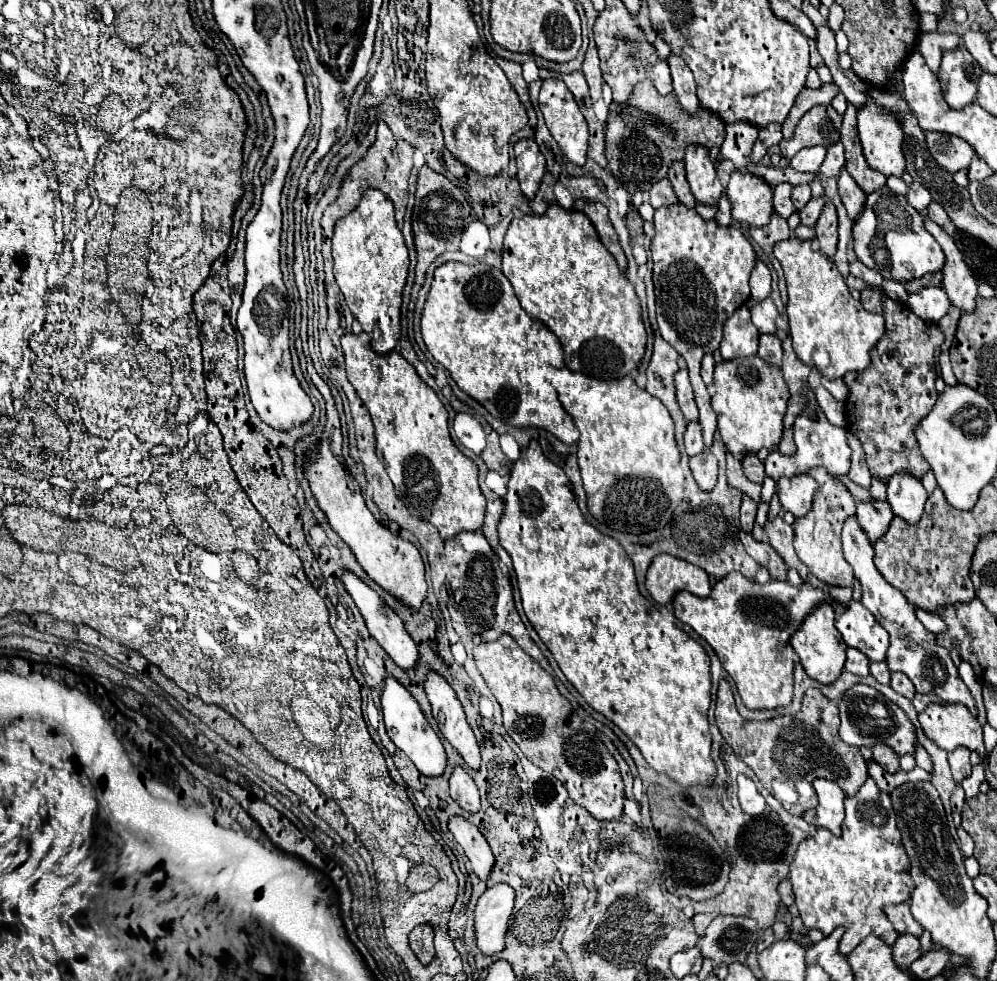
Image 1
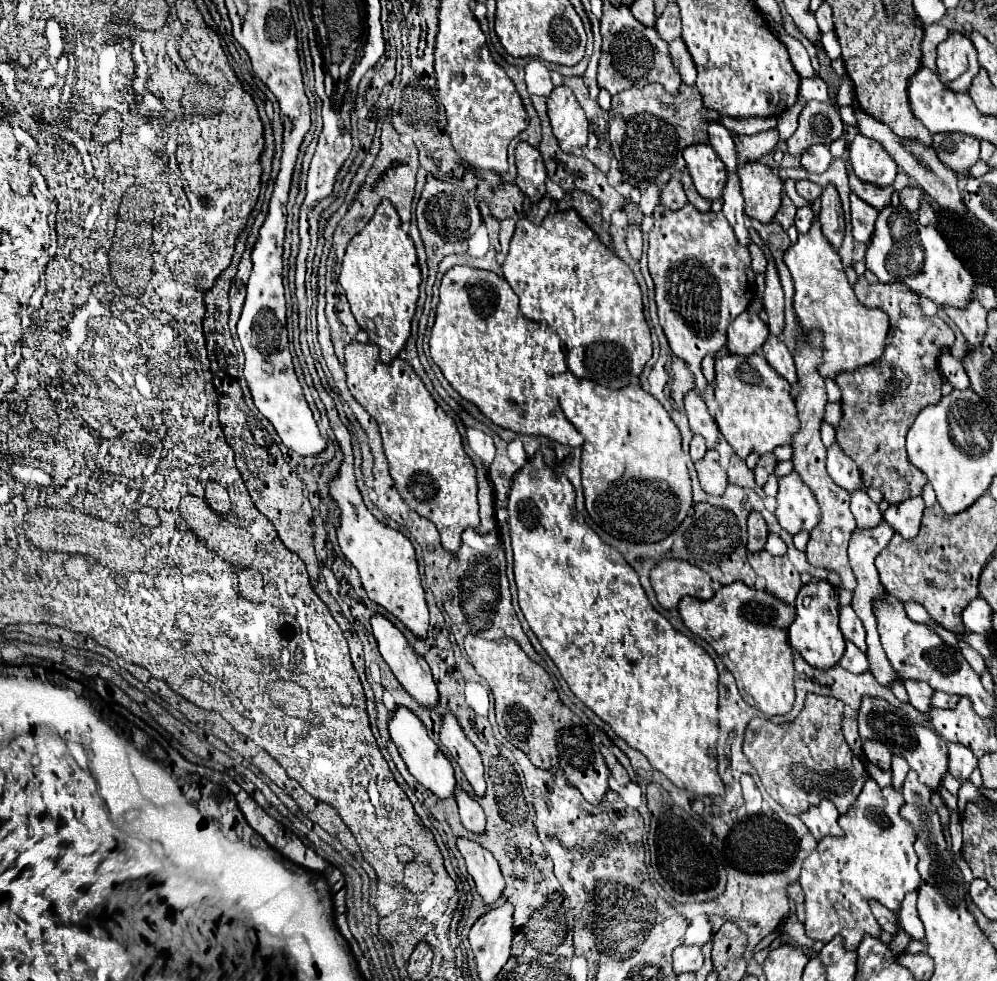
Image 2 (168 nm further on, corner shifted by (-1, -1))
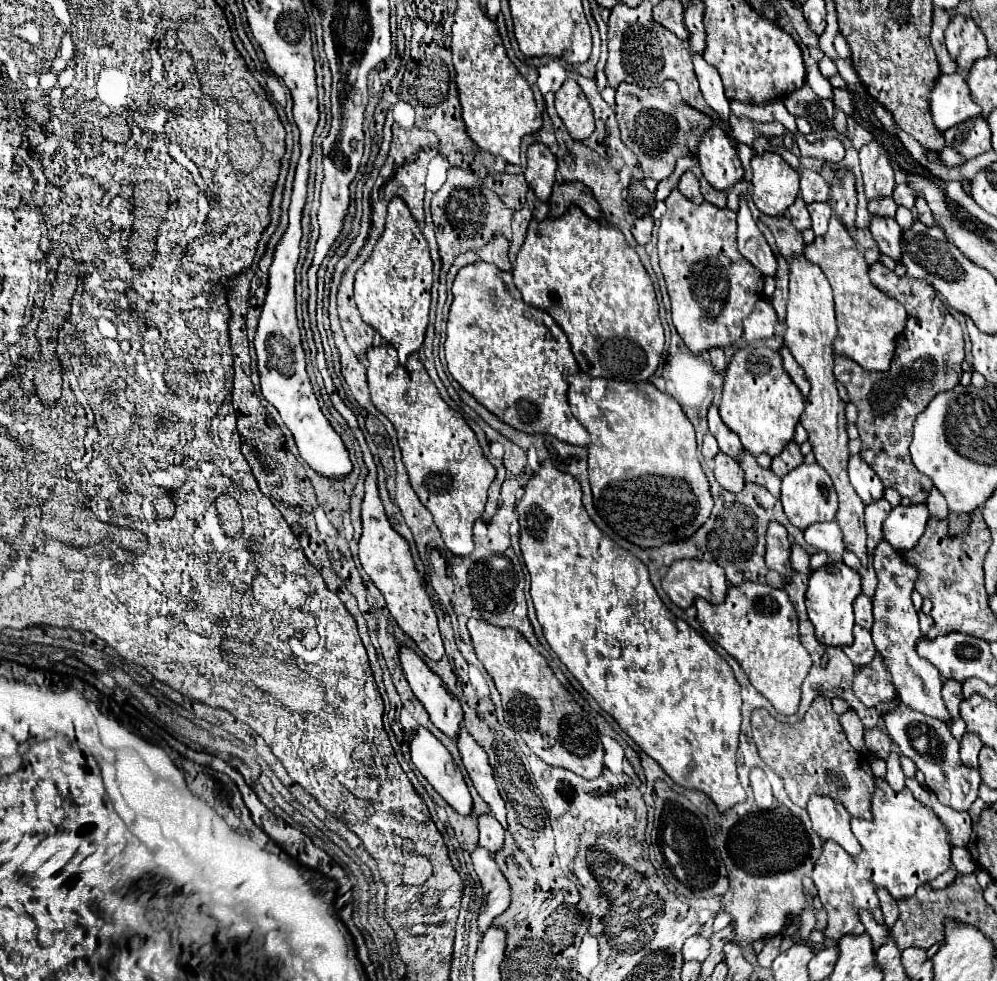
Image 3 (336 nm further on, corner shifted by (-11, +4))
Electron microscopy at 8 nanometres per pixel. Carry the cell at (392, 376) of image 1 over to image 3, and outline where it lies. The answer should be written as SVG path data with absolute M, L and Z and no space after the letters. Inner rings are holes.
M382 343L380 347L370 347L368 387L376 409L396 427L410 485L422 505L432 513L442 541L454 555L472 553L472 527L484 513L486 491L496 477L496 469L484 457L474 431L458 411L444 403L416 353L408 357L406 365L400 365L392 345Z

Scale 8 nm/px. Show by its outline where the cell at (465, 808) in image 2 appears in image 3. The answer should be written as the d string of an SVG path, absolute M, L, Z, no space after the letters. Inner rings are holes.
M480 815L478 817L480 827L480 847L484 847L490 853L496 853L504 845L504 829L492 815Z

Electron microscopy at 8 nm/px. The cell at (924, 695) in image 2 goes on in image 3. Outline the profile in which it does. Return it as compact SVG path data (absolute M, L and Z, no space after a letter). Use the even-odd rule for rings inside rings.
M946 681L944 689L942 689L942 697L944 697L944 703L946 703L950 715L954 719L958 719L960 717L960 701L962 701L962 683Z

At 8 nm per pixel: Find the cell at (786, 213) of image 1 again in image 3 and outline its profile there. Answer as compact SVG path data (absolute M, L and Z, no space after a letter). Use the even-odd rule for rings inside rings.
M800 197L788 207L788 217L790 217L792 225L794 225L798 231L810 229L810 215L808 215L806 203L804 203Z

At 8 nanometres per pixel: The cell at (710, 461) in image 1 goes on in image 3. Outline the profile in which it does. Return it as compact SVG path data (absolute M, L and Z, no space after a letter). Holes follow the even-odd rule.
M718 453L714 457L714 475L716 481L732 493L740 493L740 489L744 489L744 471L740 467L740 463L724 453Z

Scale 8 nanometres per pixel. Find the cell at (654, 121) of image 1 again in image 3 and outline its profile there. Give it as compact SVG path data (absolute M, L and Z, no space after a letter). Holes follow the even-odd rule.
M664 81L652 89L622 83L616 91L616 119L622 141L636 153L644 177L656 181L666 179L674 171L678 157L694 157L704 131L712 125L710 117L692 109L690 105L684 105L674 81Z

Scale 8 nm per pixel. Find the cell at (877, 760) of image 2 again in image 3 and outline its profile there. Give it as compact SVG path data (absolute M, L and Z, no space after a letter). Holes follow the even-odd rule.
M878 727L874 729L866 729L864 731L864 745L868 747L868 751L878 757L878 759L886 759L890 753L890 737L886 733L882 733Z

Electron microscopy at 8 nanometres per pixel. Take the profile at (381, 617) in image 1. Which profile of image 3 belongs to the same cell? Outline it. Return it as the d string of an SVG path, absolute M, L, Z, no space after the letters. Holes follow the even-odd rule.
M408 647L400 649L400 663L404 675L416 695L416 699L424 705L430 715L430 721L452 741L458 739L462 725L462 707L460 701L450 695L444 681L436 673L432 673L426 663Z

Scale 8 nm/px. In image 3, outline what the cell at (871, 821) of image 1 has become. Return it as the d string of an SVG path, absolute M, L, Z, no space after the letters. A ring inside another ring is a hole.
M876 779L872 813L874 821L852 819L852 831L862 845L862 853L852 857L838 843L826 841L812 873L818 899L828 913L828 927L824 935L834 941L848 933L864 933L858 911L874 911L878 907L878 887L886 887L894 899L902 899L916 893L922 883L936 879L952 865L952 843L948 839L946 825L930 807L916 801L908 789L894 791L886 781Z

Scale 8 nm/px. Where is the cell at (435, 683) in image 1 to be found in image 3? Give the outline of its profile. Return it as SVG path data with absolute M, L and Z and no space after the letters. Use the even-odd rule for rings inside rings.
M466 729L460 731L458 735L458 749L460 749L460 755L462 755L462 763L472 779L472 785L474 789L478 791L478 795L490 805L492 809L492 815L500 821L500 825L504 829L508 829L508 823L506 823L506 815L504 815L504 799L500 797L498 793L498 787L496 787L496 781L492 777L492 769L488 765L488 755L486 751L472 739L472 735L466 733Z

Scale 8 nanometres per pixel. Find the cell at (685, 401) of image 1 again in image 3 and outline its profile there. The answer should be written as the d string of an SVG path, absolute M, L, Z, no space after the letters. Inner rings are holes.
M710 407L708 411L708 427L710 427L710 433L716 437L718 441L718 447L722 453L738 459L740 453L742 453L742 445L740 445L740 439L736 437L736 433L732 433L720 419L718 415L718 407Z

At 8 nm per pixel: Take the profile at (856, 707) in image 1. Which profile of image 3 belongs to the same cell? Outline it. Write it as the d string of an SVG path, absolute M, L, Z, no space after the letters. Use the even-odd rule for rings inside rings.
M896 707L892 713L884 715L886 729L892 741L898 743L902 755L914 761L918 771L924 773L926 785L938 795L940 803L950 805L956 811L968 811L972 803L978 797L978 787L980 787L980 773L976 769L968 769L960 761L958 753L958 741L952 737L950 729L946 723L936 721L932 717L926 717L924 713L918 713L908 707Z

